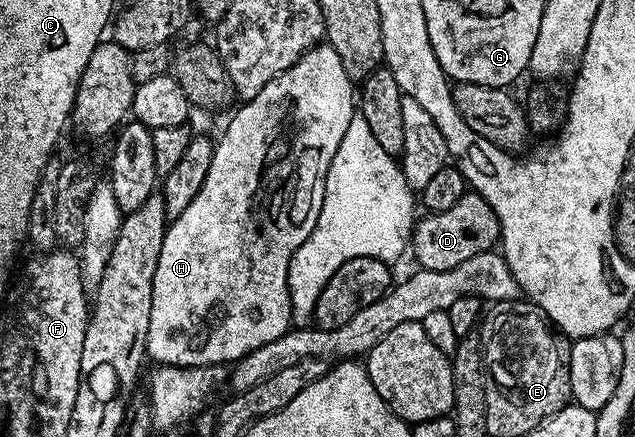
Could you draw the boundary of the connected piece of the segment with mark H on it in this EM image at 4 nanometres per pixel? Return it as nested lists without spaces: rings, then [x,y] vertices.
[[[320,43],[315,48],[308,49],[307,52],[302,53],[297,59],[297,63],[293,63],[293,67],[281,71],[281,75],[277,75],[269,83],[265,83],[265,87],[261,87],[261,91],[257,91],[257,95],[252,101],[242,102],[238,107],[240,109],[232,115],[231,122],[227,125],[227,130],[220,137],[217,137],[215,141],[215,154],[209,163],[209,175],[205,175],[205,183],[201,183],[201,191],[197,191],[197,199],[193,199],[193,203],[189,203],[189,207],[185,207],[185,211],[181,211],[181,215],[177,215],[168,224],[167,234],[161,243],[161,255],[157,259],[157,275],[153,275],[153,311],[149,311],[149,335],[147,336],[147,357],[150,360],[155,360],[155,363],[159,365],[227,365],[228,363],[239,361],[253,351],[257,351],[257,347],[265,347],[265,343],[273,343],[273,339],[281,339],[281,335],[285,335],[287,330],[292,328],[291,300],[287,290],[289,263],[293,259],[297,247],[301,247],[301,243],[305,243],[305,239],[309,239],[309,235],[321,215],[327,172],[333,163],[333,155],[337,155],[337,147],[341,147],[341,139],[345,139],[345,130],[348,129],[349,123],[357,111],[357,89],[349,79],[349,75],[345,75],[345,71],[341,67],[341,59],[337,59],[337,51],[333,51],[333,47],[329,44]]]

